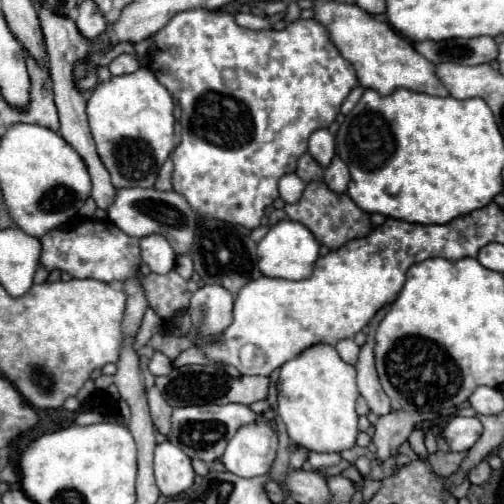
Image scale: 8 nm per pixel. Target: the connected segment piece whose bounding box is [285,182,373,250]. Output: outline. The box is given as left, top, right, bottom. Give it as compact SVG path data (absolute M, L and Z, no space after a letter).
M309 182L301 200L295 204L285 204L285 212L291 220L307 226L313 232L313 236L317 236L317 240L325 244L329 250L337 250L345 242L353 238L363 238L373 230L369 214L363 212L347 194L337 194L329 190L325 182Z

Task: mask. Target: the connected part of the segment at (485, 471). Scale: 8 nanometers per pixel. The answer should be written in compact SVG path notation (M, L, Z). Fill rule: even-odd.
M481 460L475 468L467 472L467 478L471 484L483 484L485 480L489 480L489 472L491 472L491 466L487 464L487 460Z

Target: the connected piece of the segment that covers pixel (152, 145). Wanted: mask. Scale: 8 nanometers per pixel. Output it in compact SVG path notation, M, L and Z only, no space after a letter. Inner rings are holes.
M145 66L133 74L111 76L93 90L87 100L89 128L93 130L97 154L111 174L115 188L153 188L163 162L175 148L173 108L171 94Z

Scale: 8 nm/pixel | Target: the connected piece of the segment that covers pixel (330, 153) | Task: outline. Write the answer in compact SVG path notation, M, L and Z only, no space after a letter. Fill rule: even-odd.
M315 130L309 136L309 154L327 168L335 156L335 138L329 130Z

